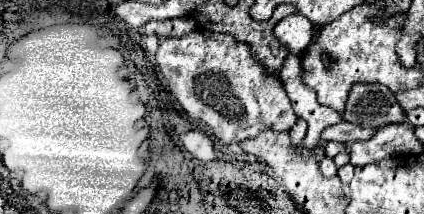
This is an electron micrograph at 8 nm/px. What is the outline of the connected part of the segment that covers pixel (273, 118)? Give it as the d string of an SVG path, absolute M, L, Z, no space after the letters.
M199 28L181 38L163 38L157 50L157 64L163 78L169 82L171 94L177 98L187 116L193 122L207 126L221 144L229 146L239 140L253 138L265 128L287 132L297 122L297 116L291 110L291 102L287 92L283 90L281 80L277 76L265 74L265 68L251 58L251 48L243 42L237 42L231 34L215 34Z

